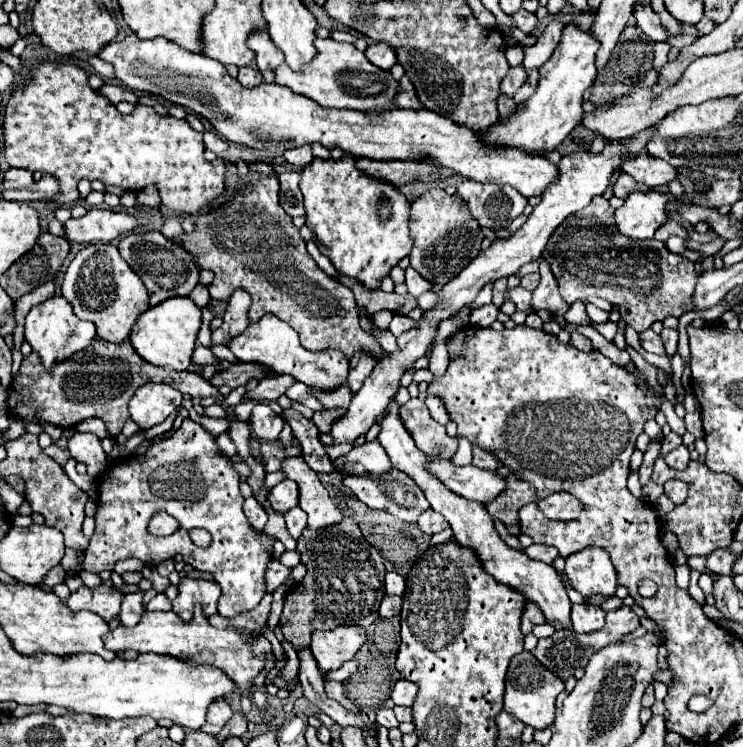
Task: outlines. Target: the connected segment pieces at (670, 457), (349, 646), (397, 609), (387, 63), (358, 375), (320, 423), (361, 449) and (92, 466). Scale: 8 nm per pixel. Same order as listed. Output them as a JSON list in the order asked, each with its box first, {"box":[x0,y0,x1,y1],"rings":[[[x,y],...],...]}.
[{"box":[663,445,689,469],"rings":[[[681,445],[681,447],[677,447],[675,451],[667,453],[663,459],[665,459],[665,463],[667,463],[671,469],[685,469],[687,463],[689,463],[689,451],[687,451],[685,445]]]},{"box":[311,627,365,673],"rings":[[[335,627],[333,631],[317,631],[313,633],[311,653],[317,659],[317,665],[323,673],[335,671],[341,663],[355,657],[355,653],[365,643],[363,627]]]},{"box":[379,595,403,617],"rings":[[[385,595],[381,605],[379,605],[379,617],[395,617],[401,613],[401,603],[403,603],[403,597],[391,597],[391,595]]]},{"box":[365,43,397,71],"rings":[[[373,43],[365,49],[365,57],[379,69],[383,71],[389,71],[395,63],[397,63],[397,57],[393,55],[393,49],[385,43]]]},{"box":[347,353,377,393],"rings":[[[357,353],[357,357],[353,357],[351,367],[349,367],[349,377],[347,377],[347,385],[351,387],[353,393],[357,393],[365,381],[365,377],[373,371],[377,363],[373,361],[373,357],[365,357],[365,353]]]},{"box":[313,409,345,433],"rings":[[[325,409],[325,411],[317,411],[313,415],[313,423],[317,425],[319,433],[329,433],[333,421],[337,421],[337,417],[341,417],[341,413],[345,413],[345,409]]]},{"box":[333,441,391,475],"rings":[[[379,441],[355,445],[347,455],[337,457],[333,463],[341,473],[347,475],[365,475],[365,473],[379,475],[391,467],[391,461]]]},{"box":[69,433,107,475],"rings":[[[75,433],[69,441],[69,453],[75,461],[87,465],[89,475],[99,475],[107,467],[107,455],[99,437],[93,433]]]}]

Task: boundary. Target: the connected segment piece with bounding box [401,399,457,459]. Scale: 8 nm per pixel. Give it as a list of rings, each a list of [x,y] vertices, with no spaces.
[[[409,399],[405,405],[401,405],[401,421],[423,453],[437,453],[437,457],[445,459],[451,459],[455,455],[457,437],[449,437],[445,433],[445,425],[439,425],[431,417],[421,399]]]

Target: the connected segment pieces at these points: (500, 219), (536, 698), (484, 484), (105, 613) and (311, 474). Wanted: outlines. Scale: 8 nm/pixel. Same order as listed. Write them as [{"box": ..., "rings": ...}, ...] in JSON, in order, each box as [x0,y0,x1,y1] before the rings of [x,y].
[{"box":[457,181,527,227],"rings":[[[461,181],[457,195],[467,201],[473,217],[481,227],[503,227],[519,217],[527,205],[527,199],[509,185]]]},{"box":[505,651,565,729],"rings":[[[523,651],[511,659],[511,665],[507,671],[505,711],[509,711],[511,717],[523,721],[533,729],[547,729],[555,721],[555,697],[563,689],[565,685],[559,677],[555,677],[551,671],[545,671],[545,667],[535,659],[533,653]]]},{"box":[429,457,507,503],"rings":[[[429,457],[429,469],[453,493],[479,503],[493,501],[507,485],[505,477],[501,477],[497,471],[477,469],[475,465],[455,467],[453,461],[437,457]]]},{"box":[63,585,123,621],"rings":[[[99,585],[99,587],[81,587],[75,593],[71,593],[67,599],[63,599],[63,605],[67,605],[71,611],[91,611],[97,613],[103,621],[111,621],[119,615],[123,593],[115,591],[113,587]]]},{"box":[281,457,343,529],"rings":[[[285,457],[281,473],[293,479],[299,487],[299,507],[309,515],[311,529],[323,529],[343,519],[341,511],[331,501],[327,489],[319,481],[317,473],[303,461],[303,457]]]}]

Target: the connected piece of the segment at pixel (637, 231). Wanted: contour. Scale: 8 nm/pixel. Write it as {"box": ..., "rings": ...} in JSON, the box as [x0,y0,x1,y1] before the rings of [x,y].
{"box":[615,189,669,239],"rings":[[[657,189],[633,191],[625,205],[615,211],[617,227],[631,239],[653,239],[655,231],[669,221],[669,197]]]}

